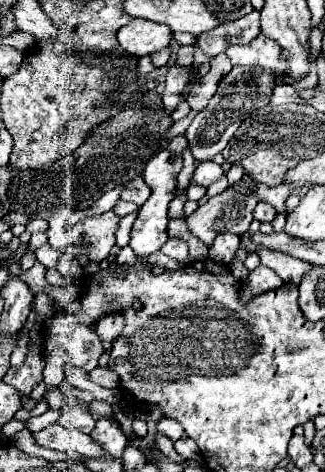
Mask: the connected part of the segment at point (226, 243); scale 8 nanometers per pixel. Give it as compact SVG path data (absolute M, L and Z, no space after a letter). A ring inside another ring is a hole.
M219 234L215 244L209 248L209 258L217 264L229 264L239 248L239 236L235 234Z

